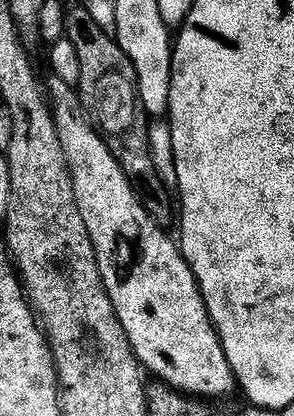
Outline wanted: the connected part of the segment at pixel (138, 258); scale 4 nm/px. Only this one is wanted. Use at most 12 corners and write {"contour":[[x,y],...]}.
{"contour":[[45,95],[133,354],[189,397],[235,375],[178,243],[85,114]]}

